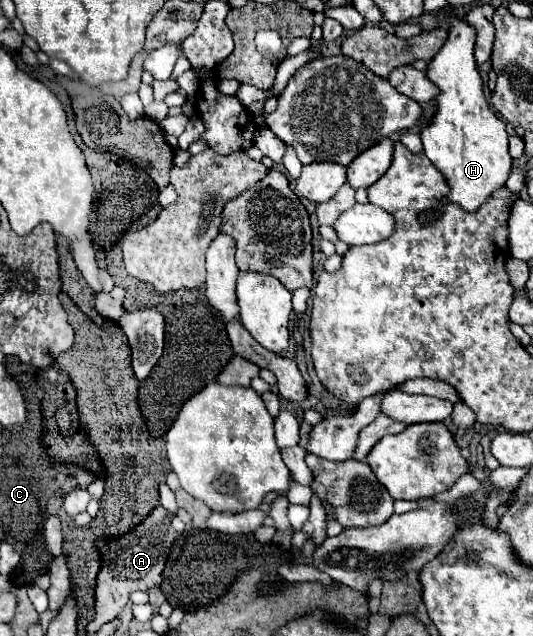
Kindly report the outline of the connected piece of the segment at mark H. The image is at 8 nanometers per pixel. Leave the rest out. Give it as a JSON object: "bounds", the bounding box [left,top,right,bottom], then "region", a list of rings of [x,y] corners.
{"bounds":[421,19,511,211],"region":[[[449,19],[449,37],[441,51],[427,63],[427,79],[439,89],[439,95],[435,97],[435,115],[427,127],[421,131],[423,151],[431,159],[431,163],[447,177],[449,181],[449,195],[453,201],[457,201],[465,211],[477,211],[487,197],[505,185],[509,171],[511,171],[511,155],[509,155],[509,141],[505,131],[505,121],[495,117],[495,113],[489,109],[485,95],[483,95],[483,81],[477,71],[477,63],[473,57],[473,45],[475,45],[475,29],[463,21],[463,19]]]}

